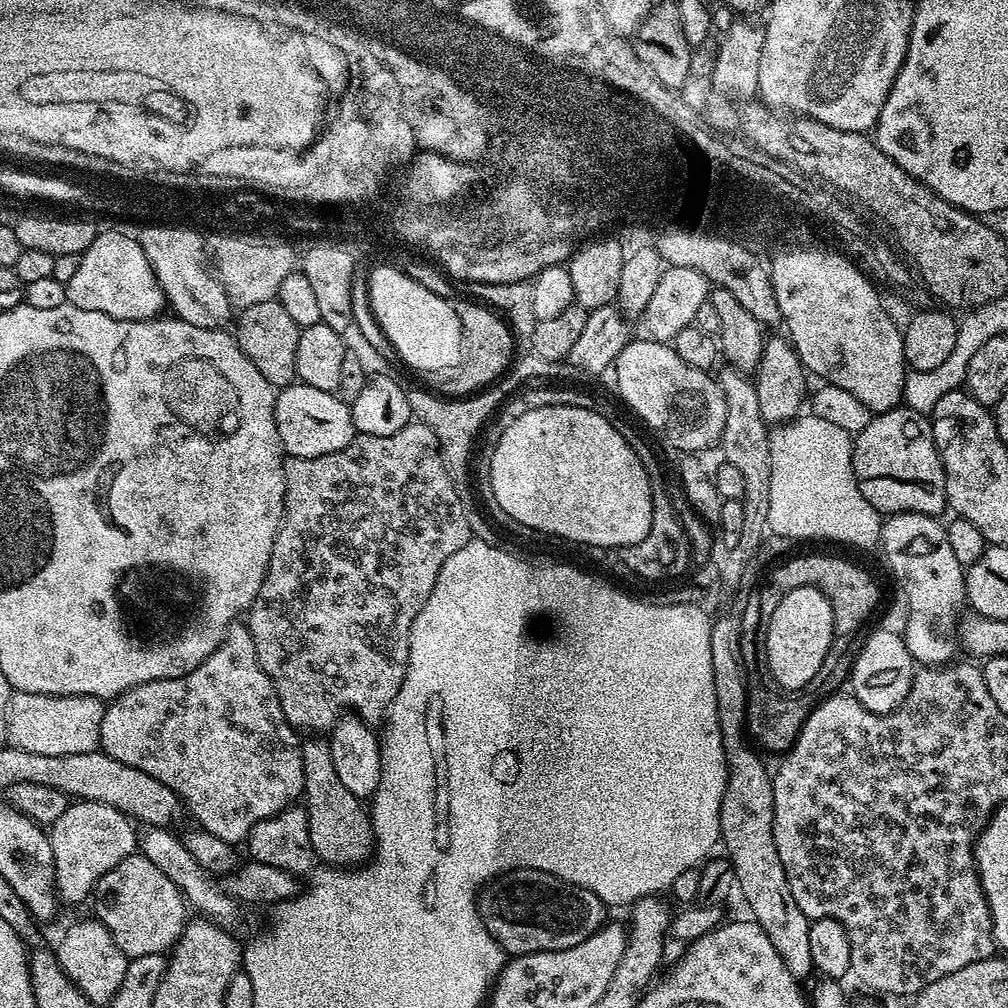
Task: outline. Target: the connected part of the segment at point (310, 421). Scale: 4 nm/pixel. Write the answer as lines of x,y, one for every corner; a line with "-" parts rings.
293,382
276,394
274,422
278,426
278,438
288,456
318,458
322,454
334,454
342,450
357,435
352,421
352,409
335,392
314,390

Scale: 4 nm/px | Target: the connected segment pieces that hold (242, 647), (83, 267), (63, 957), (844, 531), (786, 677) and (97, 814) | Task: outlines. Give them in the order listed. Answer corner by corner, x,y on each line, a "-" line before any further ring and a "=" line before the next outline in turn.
233,622
228,625
220,640
220,645
212,651
210,658
206,658
206,662
202,662
202,666
190,670
190,674
186,674
182,678
166,678
139,684
131,688
129,692
121,692
119,696
115,697
104,709
99,747
110,758
118,758
118,762
126,762
130,766
150,774
150,778
158,778
158,782
170,786
170,790
174,790
174,794
180,796
187,815
189,812
197,820
196,824
201,829
208,831
215,838
222,838
224,842
236,846
247,841
248,835
252,833
254,826
258,826
258,822
278,815
293,802
301,799
304,791
304,767
300,757
301,741
296,740
296,736
298,736
297,729
293,728
282,714
282,706
278,702
278,694
274,690
272,679
265,674
258,662
258,654
254,650
254,638
248,630
247,623
=
97,231
94,242
80,255
78,271
66,285
67,303
78,306
82,310
98,310
98,314
110,314
115,320
155,320
165,311
164,292
158,286
158,278
142,250
139,239
135,235
127,236
124,232
=
89,918
89,920
80,920
77,924
70,925
65,930
60,945
55,946
54,953
61,970
90,1002
97,1006
111,1005
115,992
126,978
130,960
122,954
122,950
118,950
110,930
106,930
106,926
102,926
100,920
=
801,414
795,420
789,420
771,429
770,444
770,510
767,527
780,536
789,536
792,540
837,540
840,544
853,544
856,548
872,548
881,543
882,516
877,512
866,498
862,498
862,490
856,481
856,475
852,469
852,446
854,443
853,433
842,430
842,426
834,426
822,418
811,414
=
819,588
790,590
790,594
774,606
774,614
770,614
765,628
768,628
764,632
764,656
768,659
766,672
785,692
799,693
804,690
800,688
825,671
824,659
832,648
836,627
830,602
=
77,800
69,803
66,813
66,823
68,828
64,828
58,833
52,830
48,832
48,841
54,854
54,870
56,871
56,891
59,899
68,904
80,904
89,899
92,889
95,888
98,878
106,874
106,870
114,870
122,858
133,855
138,848
138,828
129,817
123,812
119,812
114,806
106,806
102,802
93,800

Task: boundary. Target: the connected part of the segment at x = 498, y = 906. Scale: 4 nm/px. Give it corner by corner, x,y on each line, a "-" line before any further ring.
516,868
505,872
502,878
493,878
478,893
480,917
486,930
499,942
505,953
512,956
525,956
535,952
553,952
578,946
586,938
594,935
606,923
606,906
590,890
562,882
554,874
546,874
533,868

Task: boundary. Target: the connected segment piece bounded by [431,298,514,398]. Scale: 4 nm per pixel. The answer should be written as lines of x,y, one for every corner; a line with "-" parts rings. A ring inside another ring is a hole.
467,298
457,299
455,305
462,330
460,363
454,368
445,368
443,372
431,377
431,387
445,398
463,398
487,388
509,371
514,360
514,333
500,313
493,312
485,304
474,304

